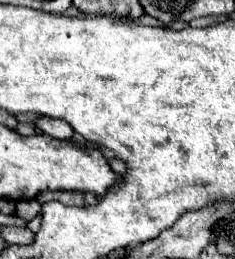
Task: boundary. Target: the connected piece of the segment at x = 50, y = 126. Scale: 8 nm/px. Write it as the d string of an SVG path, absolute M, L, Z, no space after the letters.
M47 116L37 120L37 128L41 128L43 134L59 138L59 140L71 140L73 138L73 128L69 128L69 124L65 124L63 120L49 120Z

